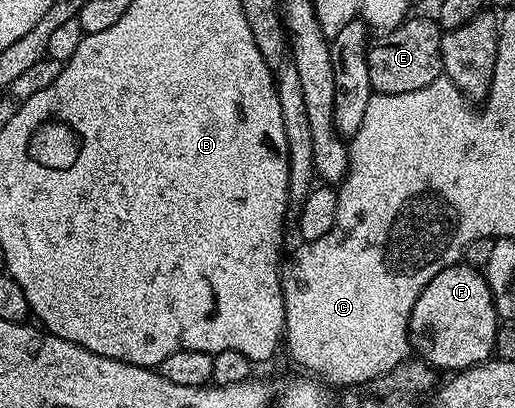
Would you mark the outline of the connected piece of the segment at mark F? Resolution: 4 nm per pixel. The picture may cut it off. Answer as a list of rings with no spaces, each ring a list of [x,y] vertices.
[[[457,262],[448,268],[443,268],[422,290],[418,302],[414,302],[412,317],[408,323],[410,344],[415,355],[425,364],[437,369],[445,368],[448,374],[463,372],[482,364],[489,359],[496,350],[496,330],[498,317],[496,307],[490,294],[488,279],[479,268],[472,268],[466,263]]]

